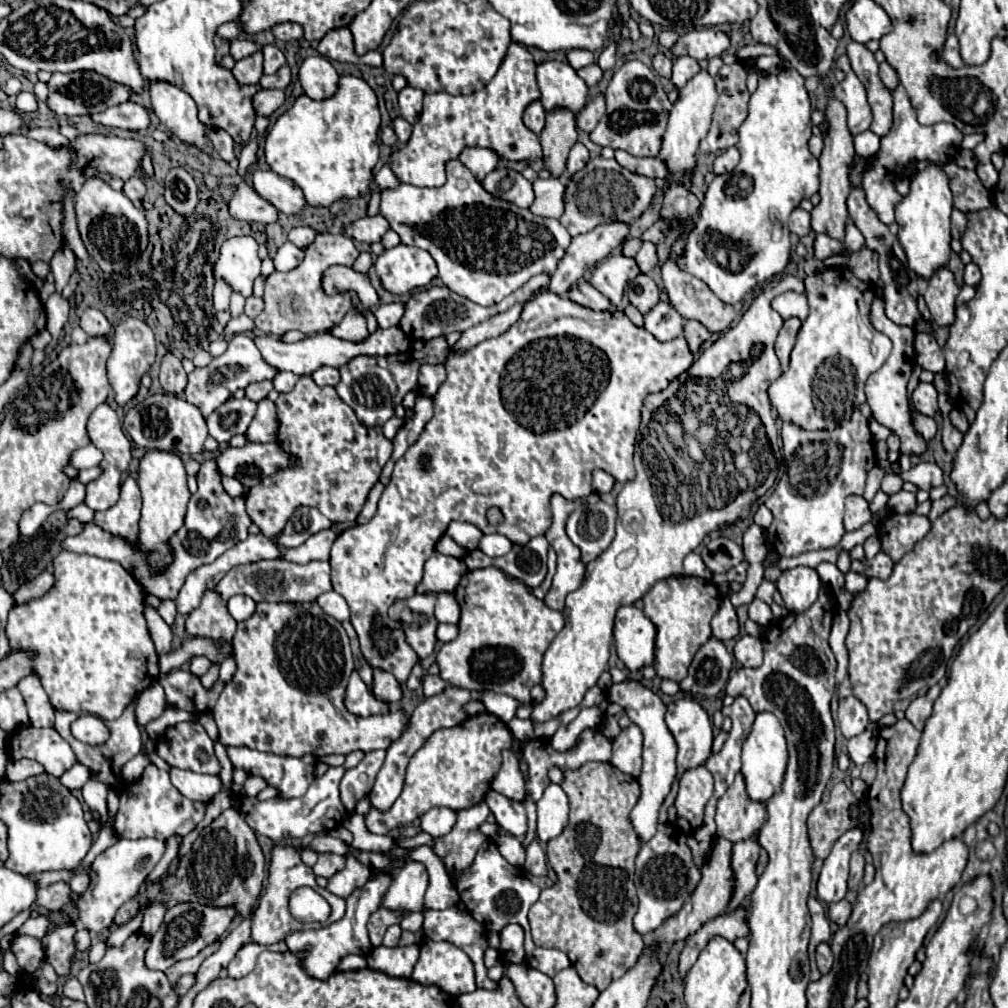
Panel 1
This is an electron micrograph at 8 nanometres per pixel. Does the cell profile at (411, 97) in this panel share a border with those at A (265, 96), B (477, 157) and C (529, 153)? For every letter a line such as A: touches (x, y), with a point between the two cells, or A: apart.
A: apart
B: apart
C: touches (421, 109)

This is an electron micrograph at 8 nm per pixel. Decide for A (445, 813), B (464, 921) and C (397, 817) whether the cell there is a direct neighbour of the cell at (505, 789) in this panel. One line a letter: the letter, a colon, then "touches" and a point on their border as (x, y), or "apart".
A: apart
B: apart
C: touches (499, 768)

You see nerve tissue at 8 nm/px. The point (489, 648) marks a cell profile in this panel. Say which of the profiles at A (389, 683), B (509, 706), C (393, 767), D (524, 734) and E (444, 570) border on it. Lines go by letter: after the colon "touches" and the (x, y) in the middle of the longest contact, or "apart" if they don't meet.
A: apart
B: touches (510, 696)
C: touches (464, 688)
D: touches (522, 719)
E: touches (460, 581)

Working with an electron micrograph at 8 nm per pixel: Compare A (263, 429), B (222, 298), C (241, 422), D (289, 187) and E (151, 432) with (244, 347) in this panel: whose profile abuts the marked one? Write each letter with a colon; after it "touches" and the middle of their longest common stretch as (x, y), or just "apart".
A: apart
B: apart
C: touches (220, 405)
D: apart
E: touches (195, 406)

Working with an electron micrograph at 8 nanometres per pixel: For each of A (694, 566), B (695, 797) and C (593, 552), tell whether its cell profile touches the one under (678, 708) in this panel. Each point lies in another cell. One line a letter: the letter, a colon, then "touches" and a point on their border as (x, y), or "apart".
A: apart
B: touches (680, 778)
C: apart

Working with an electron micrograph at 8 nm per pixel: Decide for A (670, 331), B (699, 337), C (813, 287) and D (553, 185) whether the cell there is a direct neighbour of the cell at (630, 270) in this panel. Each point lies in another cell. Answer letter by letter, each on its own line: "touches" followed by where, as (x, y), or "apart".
A: apart
B: apart
C: apart
D: apart

